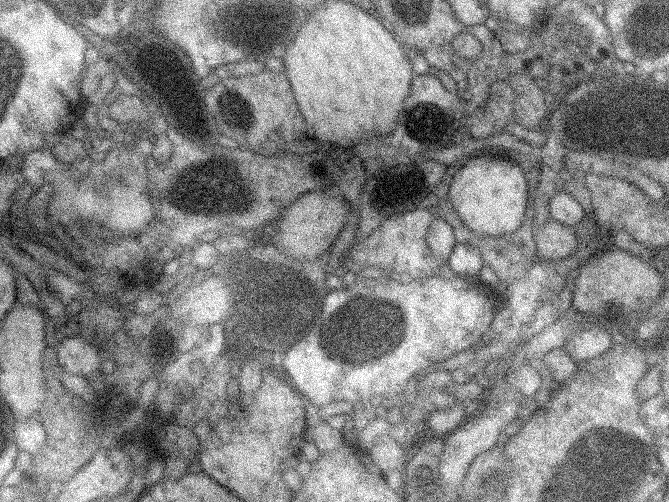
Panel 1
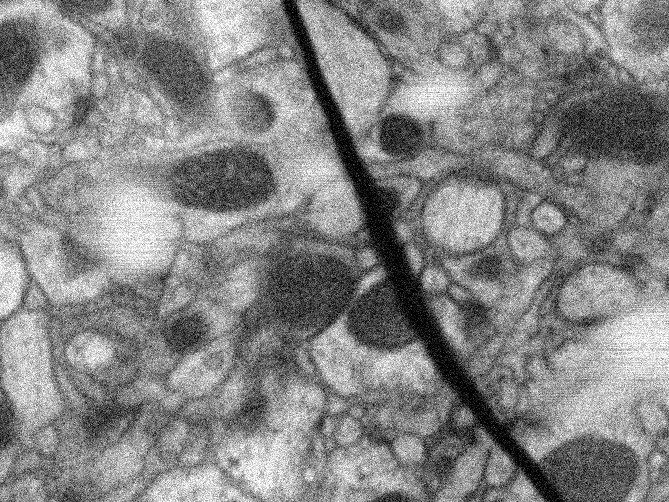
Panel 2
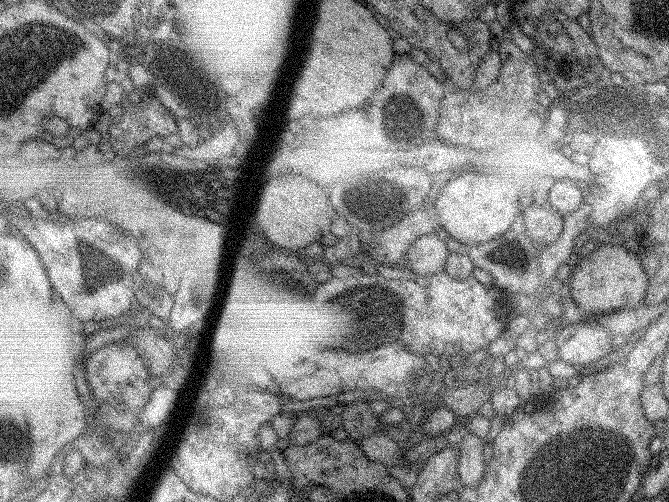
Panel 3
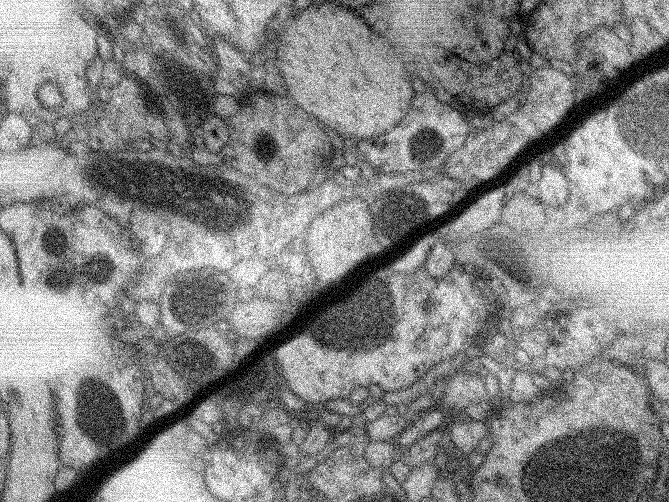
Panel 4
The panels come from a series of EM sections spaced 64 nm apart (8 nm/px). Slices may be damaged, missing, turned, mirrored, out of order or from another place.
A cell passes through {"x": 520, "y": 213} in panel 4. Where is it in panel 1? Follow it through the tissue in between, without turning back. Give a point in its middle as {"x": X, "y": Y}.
{"x": 555, "y": 241}

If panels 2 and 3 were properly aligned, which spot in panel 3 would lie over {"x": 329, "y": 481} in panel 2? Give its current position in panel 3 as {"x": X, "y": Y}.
{"x": 284, "y": 476}

